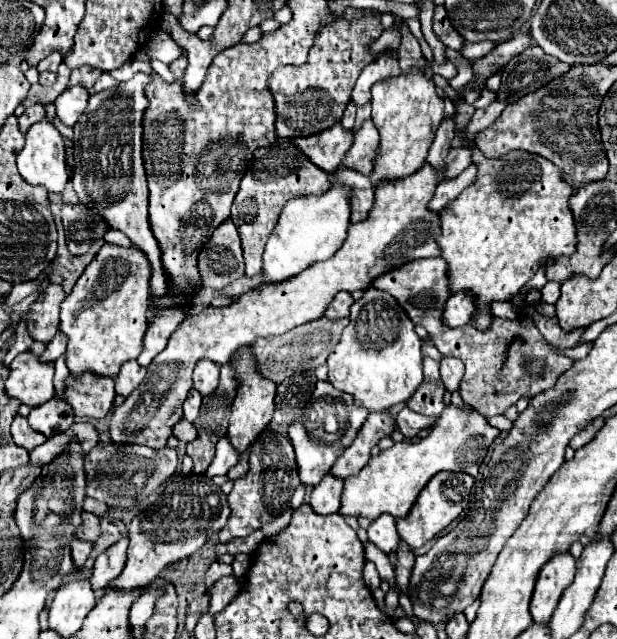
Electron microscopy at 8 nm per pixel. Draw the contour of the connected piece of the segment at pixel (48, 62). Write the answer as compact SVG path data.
M52 52L46 60L42 60L36 68L38 68L38 72L58 72L58 66L60 66L60 62L62 62L62 58L58 56L58 52Z

